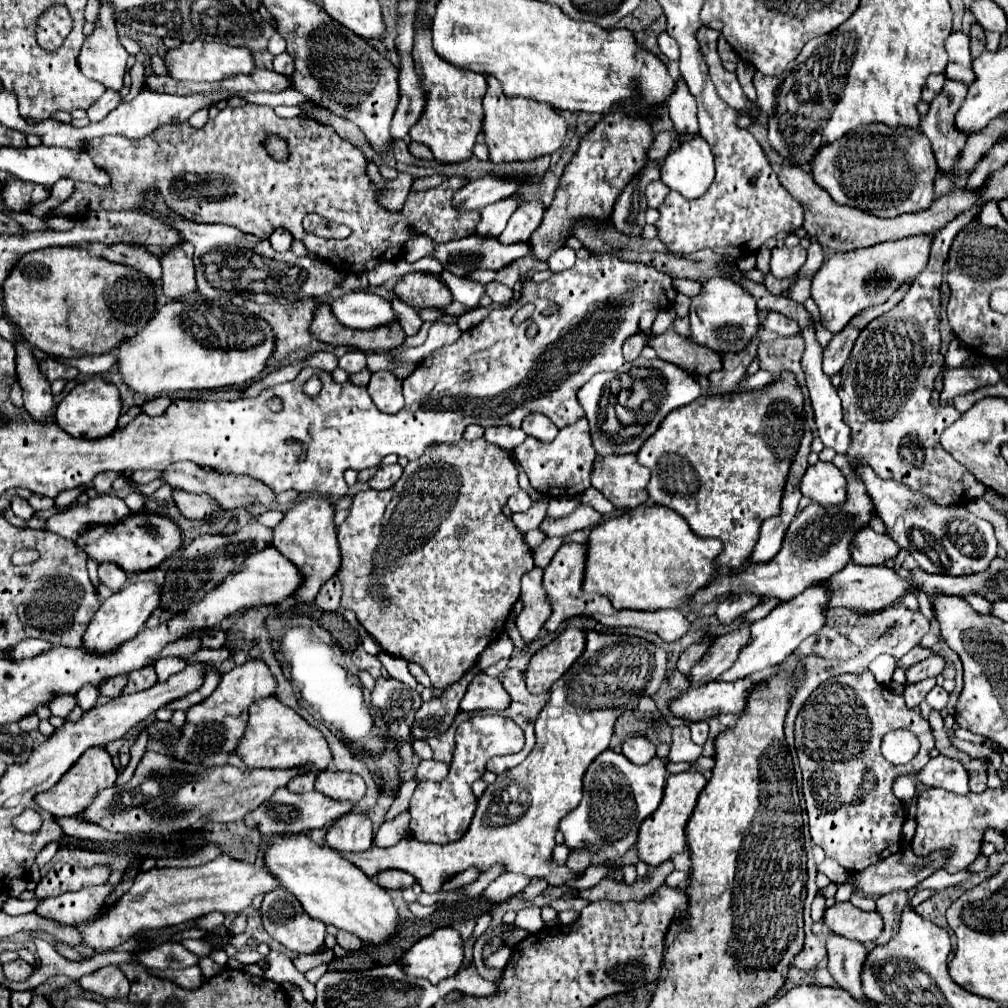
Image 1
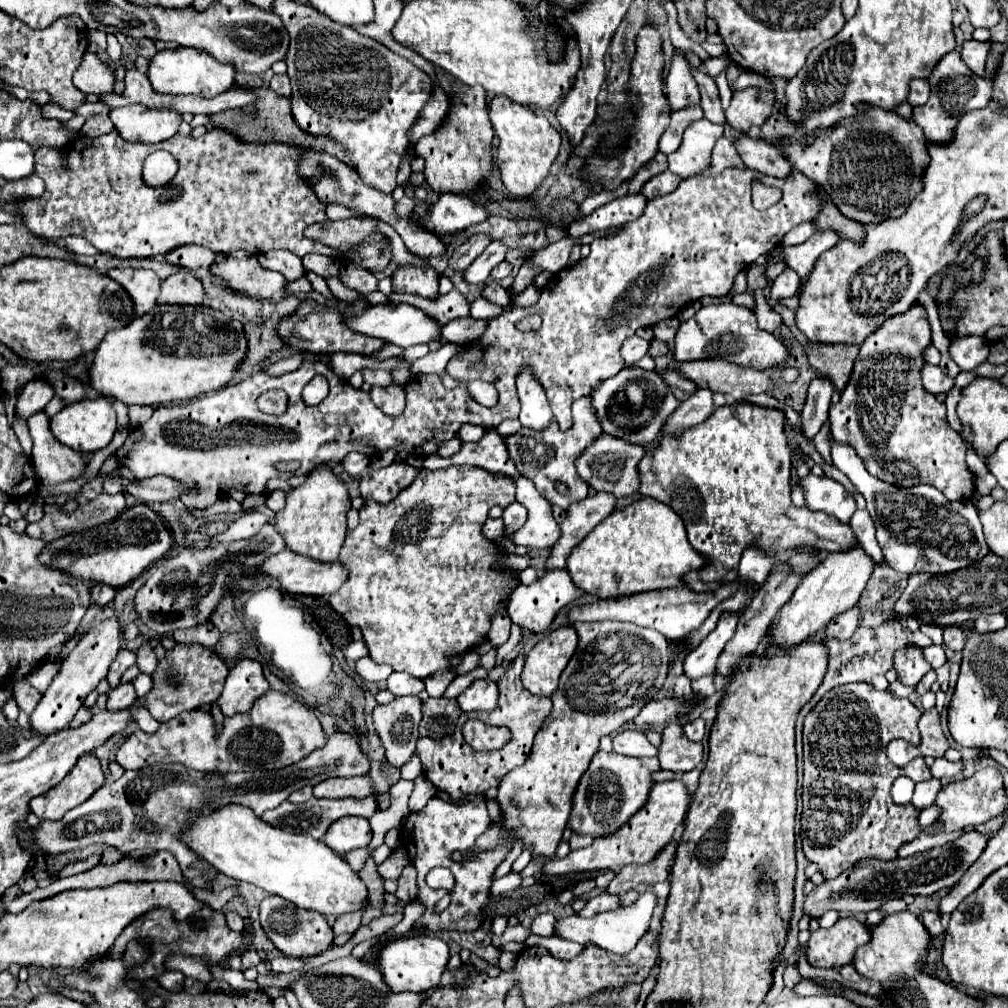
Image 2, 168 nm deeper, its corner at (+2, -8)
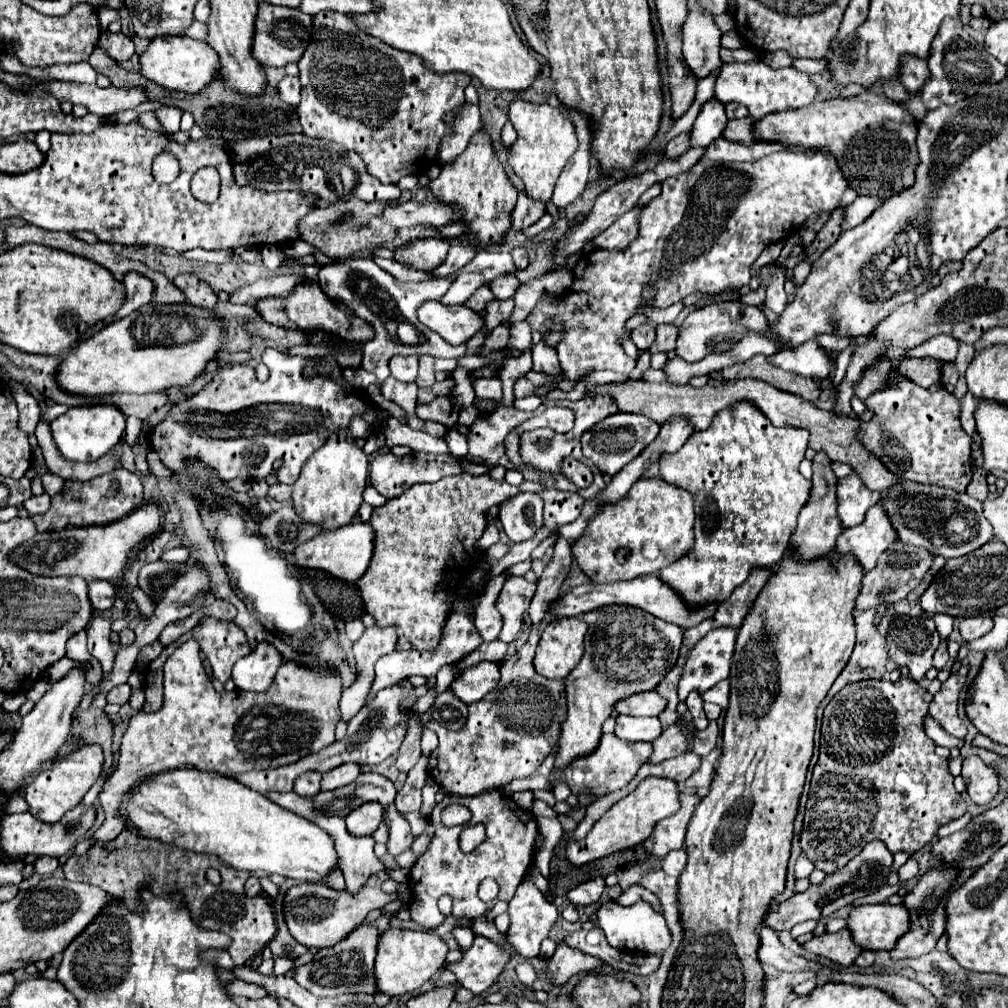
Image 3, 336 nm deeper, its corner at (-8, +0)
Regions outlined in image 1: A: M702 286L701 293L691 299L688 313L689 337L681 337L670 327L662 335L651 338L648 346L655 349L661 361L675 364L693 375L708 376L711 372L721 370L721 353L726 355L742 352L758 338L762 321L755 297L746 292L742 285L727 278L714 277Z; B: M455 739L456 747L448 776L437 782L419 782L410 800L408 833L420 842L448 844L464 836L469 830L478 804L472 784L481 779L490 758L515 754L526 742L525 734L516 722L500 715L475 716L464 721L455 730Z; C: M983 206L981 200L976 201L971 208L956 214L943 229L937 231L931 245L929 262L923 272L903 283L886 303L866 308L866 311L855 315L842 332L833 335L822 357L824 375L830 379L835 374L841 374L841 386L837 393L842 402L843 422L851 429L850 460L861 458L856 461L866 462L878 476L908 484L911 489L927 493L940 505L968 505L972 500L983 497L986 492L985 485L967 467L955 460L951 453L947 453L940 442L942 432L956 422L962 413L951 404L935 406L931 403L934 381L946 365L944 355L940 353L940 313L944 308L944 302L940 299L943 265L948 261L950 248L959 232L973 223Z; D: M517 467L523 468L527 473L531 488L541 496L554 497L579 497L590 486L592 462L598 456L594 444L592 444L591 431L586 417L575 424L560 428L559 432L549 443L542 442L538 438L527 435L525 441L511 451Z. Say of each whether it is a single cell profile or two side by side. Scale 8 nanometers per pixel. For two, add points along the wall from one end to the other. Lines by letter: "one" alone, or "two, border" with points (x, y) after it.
A: two, border (688, 338), (694, 343), (709, 347), (720, 353)
B: one
C: two, border (909, 282), (900, 300), (875, 317), (858, 334), (840, 373)
D: one

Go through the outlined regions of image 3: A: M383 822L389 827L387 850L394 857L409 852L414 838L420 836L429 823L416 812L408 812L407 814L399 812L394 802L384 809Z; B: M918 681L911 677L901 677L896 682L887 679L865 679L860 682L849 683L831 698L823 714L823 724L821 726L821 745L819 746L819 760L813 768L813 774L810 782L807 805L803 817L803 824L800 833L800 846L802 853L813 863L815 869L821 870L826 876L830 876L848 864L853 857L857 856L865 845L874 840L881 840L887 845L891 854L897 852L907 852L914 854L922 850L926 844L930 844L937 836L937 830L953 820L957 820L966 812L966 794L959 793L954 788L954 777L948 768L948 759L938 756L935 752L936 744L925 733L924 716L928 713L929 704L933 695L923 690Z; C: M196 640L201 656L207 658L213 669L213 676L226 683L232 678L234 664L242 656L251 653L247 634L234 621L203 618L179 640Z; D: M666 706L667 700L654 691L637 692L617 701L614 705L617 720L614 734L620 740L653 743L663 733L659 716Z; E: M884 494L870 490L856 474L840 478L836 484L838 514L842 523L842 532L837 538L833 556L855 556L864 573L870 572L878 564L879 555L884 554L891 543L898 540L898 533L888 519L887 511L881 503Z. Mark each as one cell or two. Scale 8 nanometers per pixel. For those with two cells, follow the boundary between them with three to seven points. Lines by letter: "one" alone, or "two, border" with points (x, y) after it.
A: two, border (402, 813), (409, 825), (414, 837)
B: one
C: one
D: two, border (615, 714), (617, 712), (629, 715), (658, 717)
E: two, border (880, 502), (875, 503), (865, 513), (860, 523), (843, 528)

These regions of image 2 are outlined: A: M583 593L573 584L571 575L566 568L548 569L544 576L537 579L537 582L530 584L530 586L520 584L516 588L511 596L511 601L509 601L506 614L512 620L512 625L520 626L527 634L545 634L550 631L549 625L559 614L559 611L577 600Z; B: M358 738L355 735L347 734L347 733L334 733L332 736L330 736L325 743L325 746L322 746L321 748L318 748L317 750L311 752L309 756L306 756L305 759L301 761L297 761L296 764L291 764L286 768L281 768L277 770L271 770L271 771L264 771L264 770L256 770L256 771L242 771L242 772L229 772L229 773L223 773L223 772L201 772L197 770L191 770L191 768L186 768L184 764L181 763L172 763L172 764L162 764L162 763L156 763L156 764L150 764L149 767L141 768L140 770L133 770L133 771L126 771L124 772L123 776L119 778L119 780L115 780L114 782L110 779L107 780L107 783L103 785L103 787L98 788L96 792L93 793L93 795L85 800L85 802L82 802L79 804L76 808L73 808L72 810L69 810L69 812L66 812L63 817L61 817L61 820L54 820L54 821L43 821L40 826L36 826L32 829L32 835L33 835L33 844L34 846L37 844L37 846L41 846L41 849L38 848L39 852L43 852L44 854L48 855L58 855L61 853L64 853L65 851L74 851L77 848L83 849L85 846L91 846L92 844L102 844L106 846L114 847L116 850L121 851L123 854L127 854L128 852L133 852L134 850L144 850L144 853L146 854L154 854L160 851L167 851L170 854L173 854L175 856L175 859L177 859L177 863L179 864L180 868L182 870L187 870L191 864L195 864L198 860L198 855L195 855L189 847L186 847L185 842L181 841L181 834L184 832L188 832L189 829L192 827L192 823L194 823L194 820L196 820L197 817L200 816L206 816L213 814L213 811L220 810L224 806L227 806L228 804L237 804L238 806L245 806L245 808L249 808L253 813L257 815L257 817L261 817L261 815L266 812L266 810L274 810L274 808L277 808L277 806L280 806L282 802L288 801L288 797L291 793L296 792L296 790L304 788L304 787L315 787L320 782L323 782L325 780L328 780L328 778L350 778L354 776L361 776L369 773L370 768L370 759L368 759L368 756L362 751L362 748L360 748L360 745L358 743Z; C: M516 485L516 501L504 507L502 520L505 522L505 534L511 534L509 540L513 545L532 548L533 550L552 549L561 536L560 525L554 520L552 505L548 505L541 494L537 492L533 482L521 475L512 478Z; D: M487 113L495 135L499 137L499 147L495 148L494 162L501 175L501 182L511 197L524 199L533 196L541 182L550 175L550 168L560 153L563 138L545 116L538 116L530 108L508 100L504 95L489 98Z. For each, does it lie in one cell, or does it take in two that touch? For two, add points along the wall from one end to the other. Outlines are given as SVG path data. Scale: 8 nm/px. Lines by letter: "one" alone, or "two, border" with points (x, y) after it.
A: one
B: one
C: two, border (515, 501), (518, 501), (524, 507), (527, 515), (525, 521), (510, 533)
D: one

